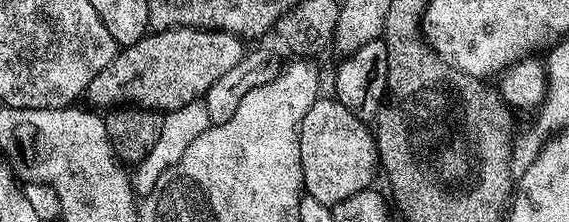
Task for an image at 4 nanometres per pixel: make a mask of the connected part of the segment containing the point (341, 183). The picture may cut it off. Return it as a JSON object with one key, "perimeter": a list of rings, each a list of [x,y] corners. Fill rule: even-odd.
{"perimeter":[[[321,96],[306,112],[300,129],[302,176],[307,197],[327,206],[336,206],[373,185],[372,177],[378,172],[376,140],[369,123],[363,122],[350,108],[337,102],[335,97]]]}

